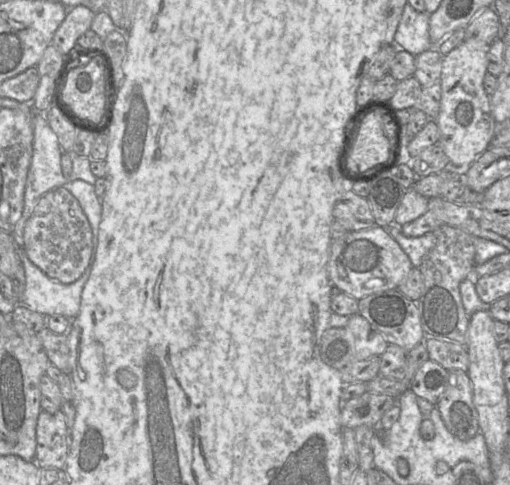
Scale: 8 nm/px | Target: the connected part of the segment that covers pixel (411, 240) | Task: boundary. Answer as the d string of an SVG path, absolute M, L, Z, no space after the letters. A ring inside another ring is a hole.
M394 220L388 226L383 226L382 228L398 242L409 257L412 265L417 268L437 241L436 235L433 232L428 232L420 237L407 237L401 230L402 225L397 224Z

